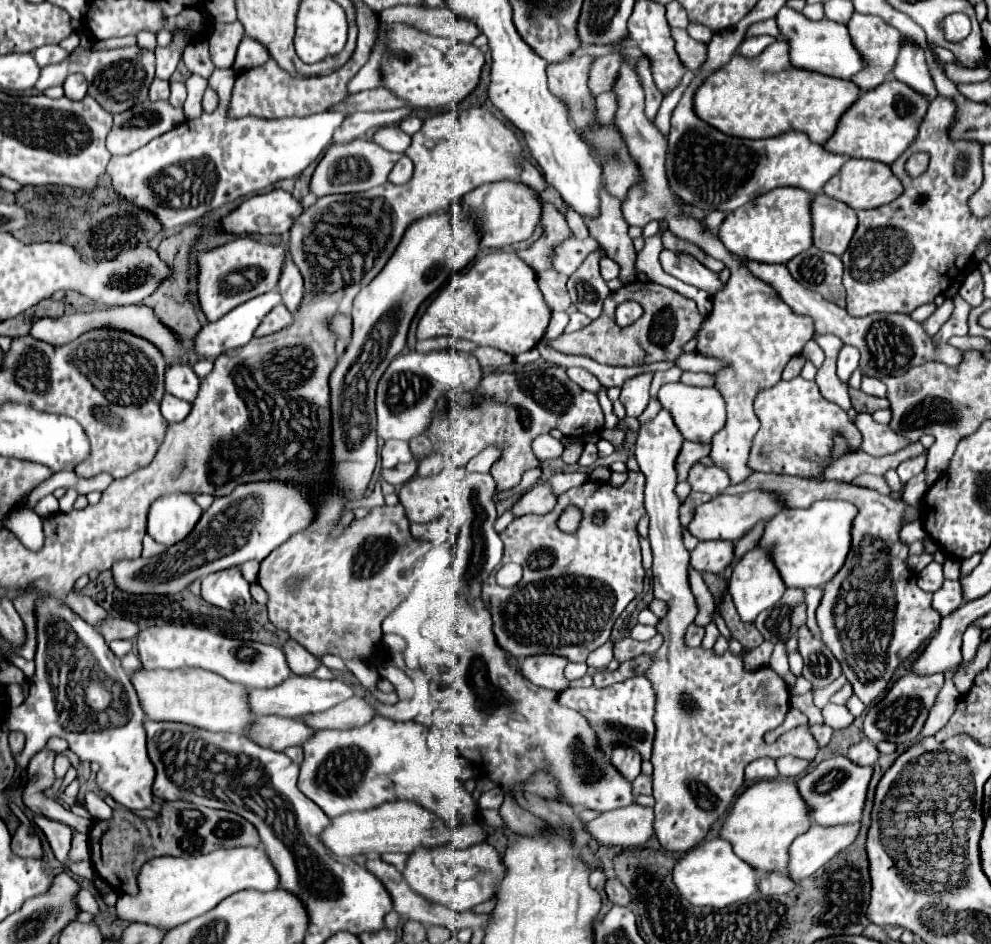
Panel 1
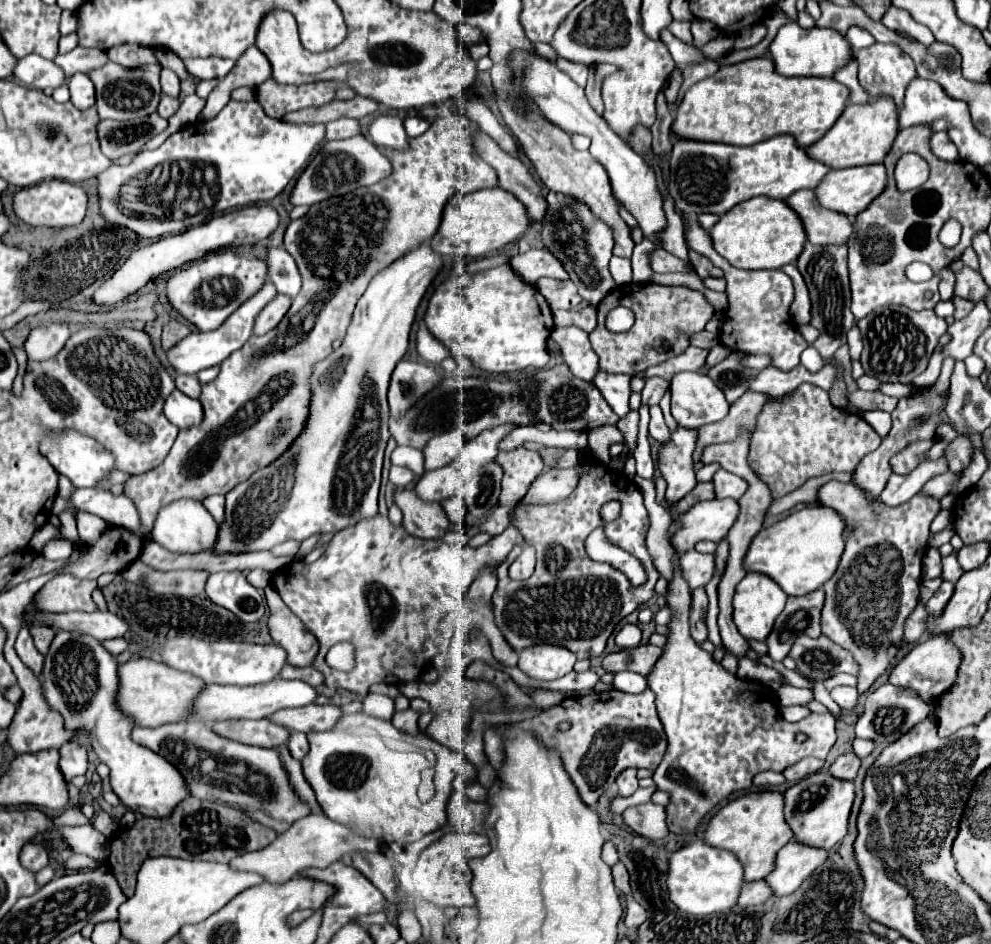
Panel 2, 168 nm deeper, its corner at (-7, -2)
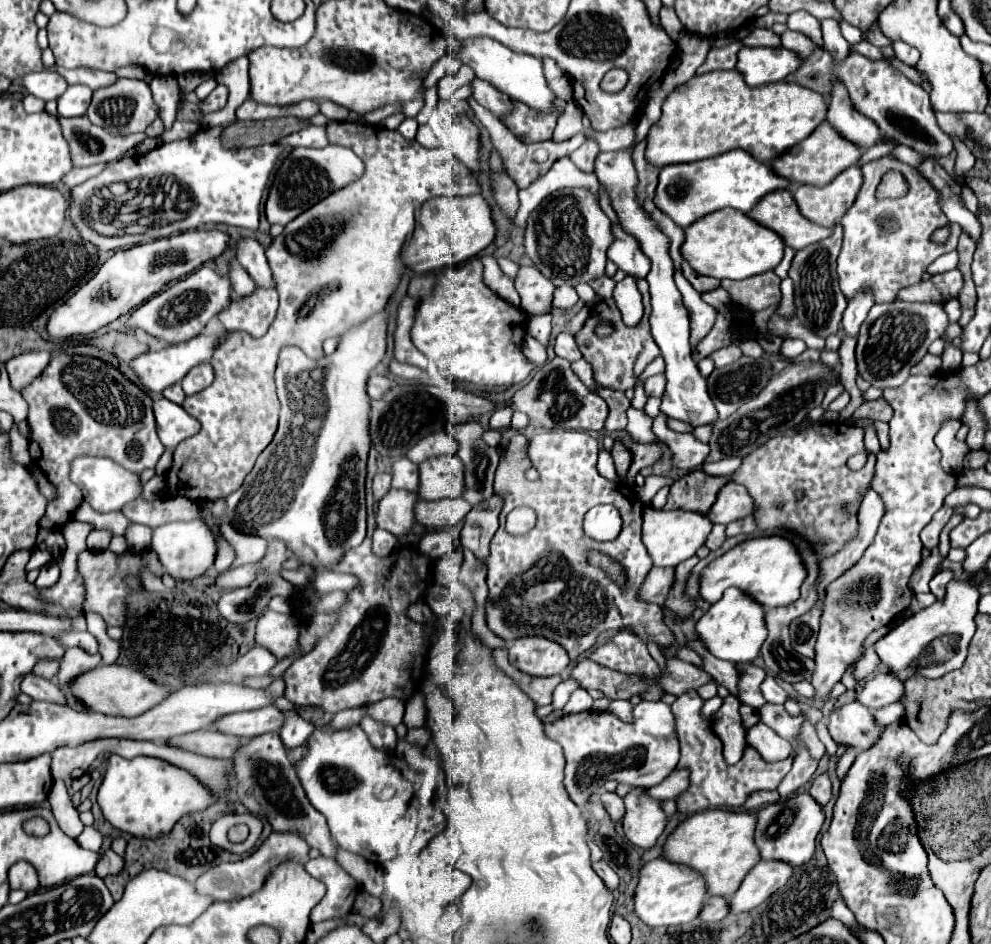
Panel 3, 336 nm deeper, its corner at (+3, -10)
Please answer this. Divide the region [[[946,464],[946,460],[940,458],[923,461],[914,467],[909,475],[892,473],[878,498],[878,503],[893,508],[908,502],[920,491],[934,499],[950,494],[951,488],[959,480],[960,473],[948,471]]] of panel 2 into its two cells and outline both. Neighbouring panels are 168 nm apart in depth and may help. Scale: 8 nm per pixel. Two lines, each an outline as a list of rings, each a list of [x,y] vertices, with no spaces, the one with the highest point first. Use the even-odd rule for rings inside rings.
[[[940,458],[933,461],[923,461],[914,467],[909,475],[892,473],[878,498],[878,503],[893,508],[908,502],[917,492],[922,491],[929,479],[944,473],[947,470],[946,464],[946,460]]]
[[[946,470],[944,473],[929,479],[929,481],[927,481],[923,486],[922,491],[925,495],[934,497],[934,499],[943,498],[945,495],[950,494],[951,488],[953,488],[953,486],[955,486],[955,482],[959,480],[959,476],[959,472]]]

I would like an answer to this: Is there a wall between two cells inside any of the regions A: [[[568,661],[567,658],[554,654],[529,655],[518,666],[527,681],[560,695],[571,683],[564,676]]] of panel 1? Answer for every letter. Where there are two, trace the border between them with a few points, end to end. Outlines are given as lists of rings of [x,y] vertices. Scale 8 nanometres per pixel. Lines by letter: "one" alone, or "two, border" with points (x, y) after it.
A: one

